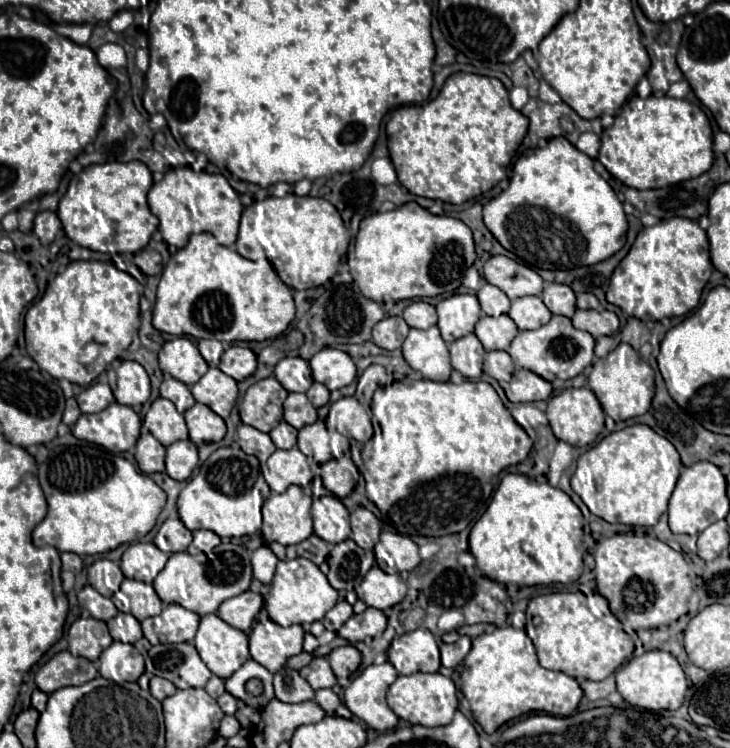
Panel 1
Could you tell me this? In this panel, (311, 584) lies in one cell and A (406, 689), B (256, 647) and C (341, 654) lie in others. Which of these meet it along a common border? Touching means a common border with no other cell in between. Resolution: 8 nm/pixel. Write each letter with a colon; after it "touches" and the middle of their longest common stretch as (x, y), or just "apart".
A: apart
B: touches (280, 624)
C: apart

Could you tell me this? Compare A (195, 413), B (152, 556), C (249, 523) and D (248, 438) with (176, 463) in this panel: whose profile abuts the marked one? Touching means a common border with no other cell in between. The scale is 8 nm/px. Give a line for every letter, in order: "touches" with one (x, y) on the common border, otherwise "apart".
A: touches (192, 441)
B: apart
C: touches (194, 472)
D: apart

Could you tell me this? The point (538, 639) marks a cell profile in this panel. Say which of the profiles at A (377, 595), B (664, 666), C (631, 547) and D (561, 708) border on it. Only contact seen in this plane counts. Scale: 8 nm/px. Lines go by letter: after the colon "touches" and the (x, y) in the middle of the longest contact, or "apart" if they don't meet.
A: apart
B: touches (622, 664)
C: touches (609, 605)
D: touches (541, 664)

